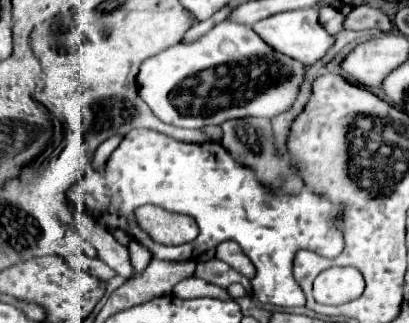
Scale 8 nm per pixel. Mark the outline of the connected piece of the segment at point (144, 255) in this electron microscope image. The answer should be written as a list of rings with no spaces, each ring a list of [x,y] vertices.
[[[130,241],[128,245],[128,251],[130,251],[130,261],[132,261],[132,267],[134,267],[134,277],[140,275],[144,271],[144,267],[150,263],[152,255],[148,249],[144,249],[144,245],[140,245],[138,241]]]

